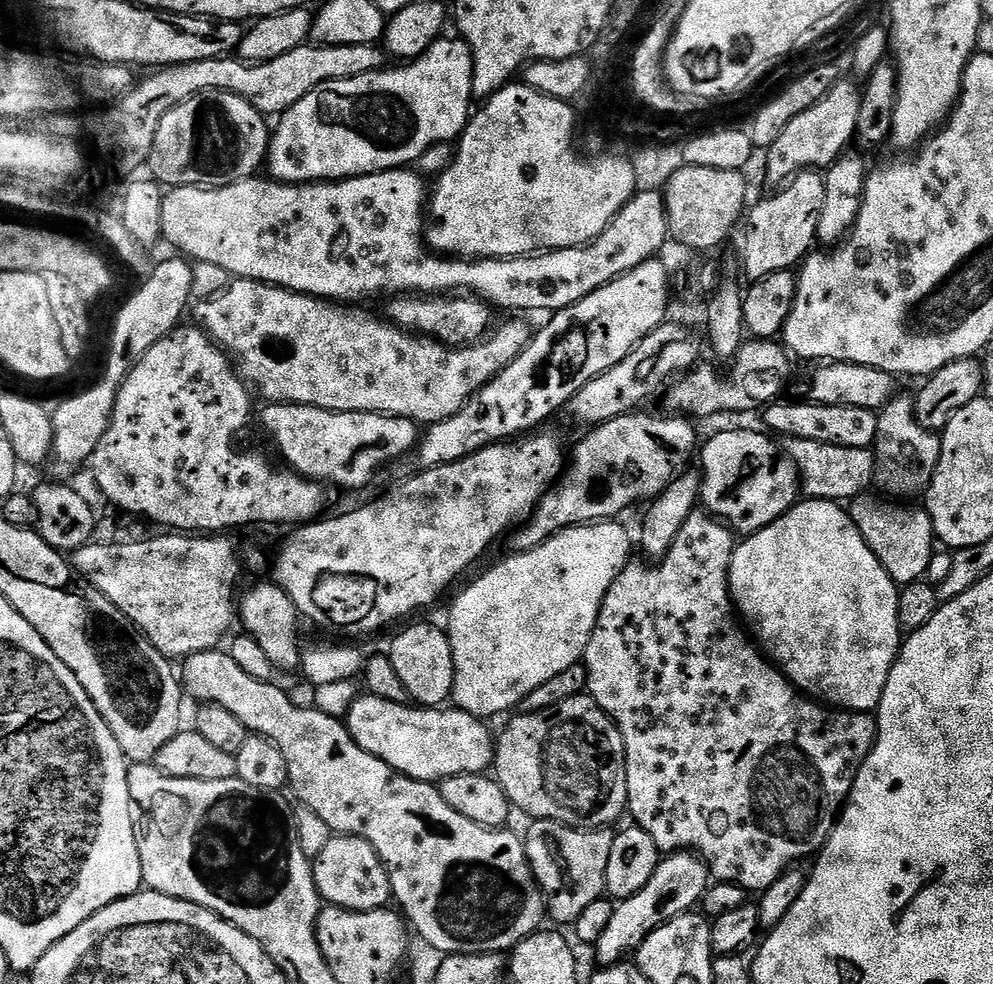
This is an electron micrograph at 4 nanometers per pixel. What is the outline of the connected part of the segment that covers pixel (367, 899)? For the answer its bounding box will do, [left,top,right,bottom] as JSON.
[314,835,393,912]

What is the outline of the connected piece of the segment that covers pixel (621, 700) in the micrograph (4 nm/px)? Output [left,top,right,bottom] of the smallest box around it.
[582,511,878,894]

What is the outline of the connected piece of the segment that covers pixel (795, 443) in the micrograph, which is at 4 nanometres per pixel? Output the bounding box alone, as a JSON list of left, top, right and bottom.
[782,436,876,502]

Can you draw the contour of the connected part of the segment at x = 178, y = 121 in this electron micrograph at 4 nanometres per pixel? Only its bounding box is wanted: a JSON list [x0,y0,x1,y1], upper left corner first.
[154,92,269,188]

